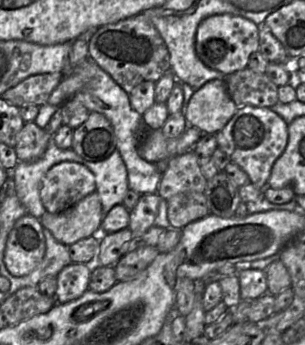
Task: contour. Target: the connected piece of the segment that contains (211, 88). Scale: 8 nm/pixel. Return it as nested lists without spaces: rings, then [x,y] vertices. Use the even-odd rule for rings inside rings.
[[[214,79],[194,92],[184,116],[188,126],[216,134],[228,123],[237,108],[227,91],[225,81]]]

